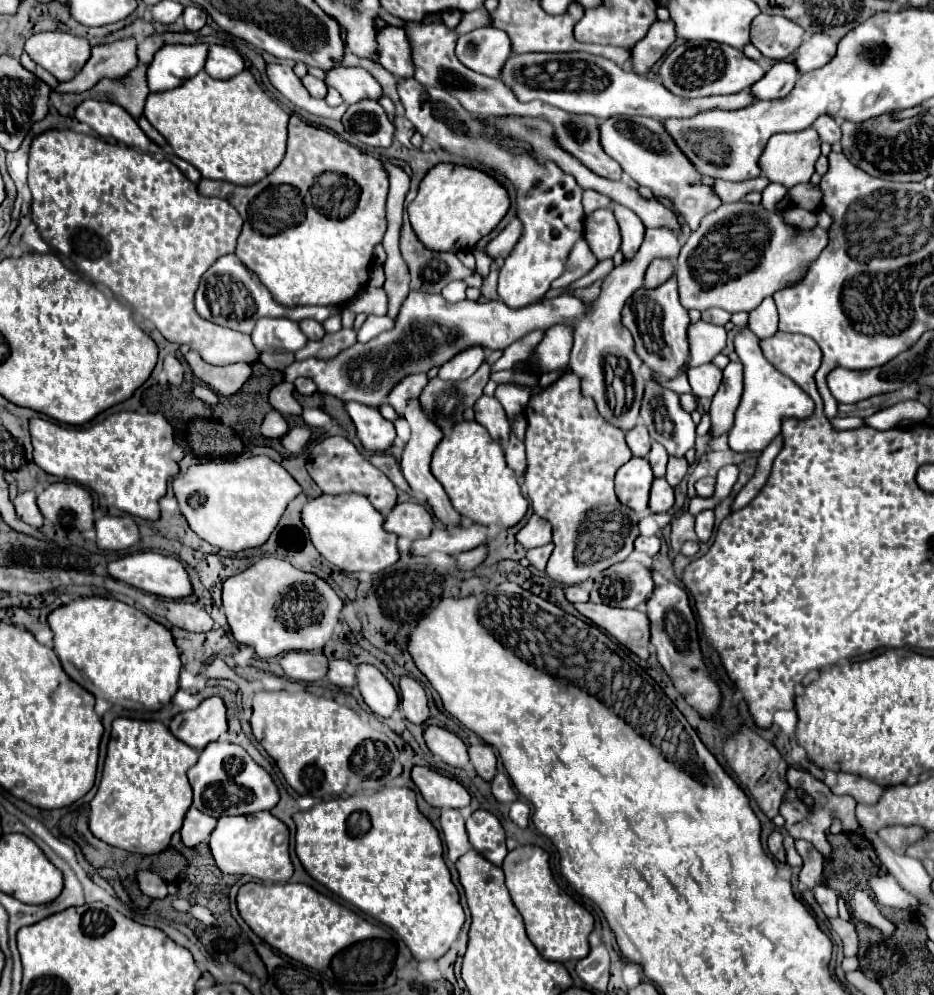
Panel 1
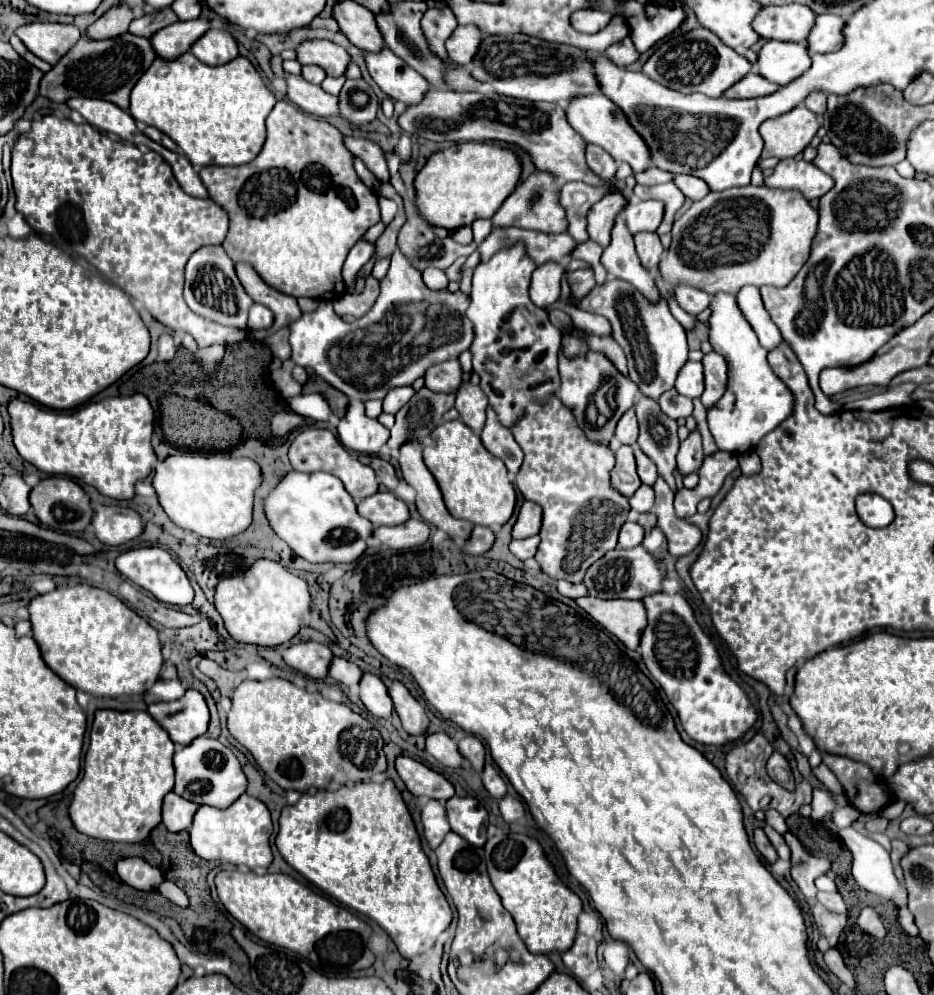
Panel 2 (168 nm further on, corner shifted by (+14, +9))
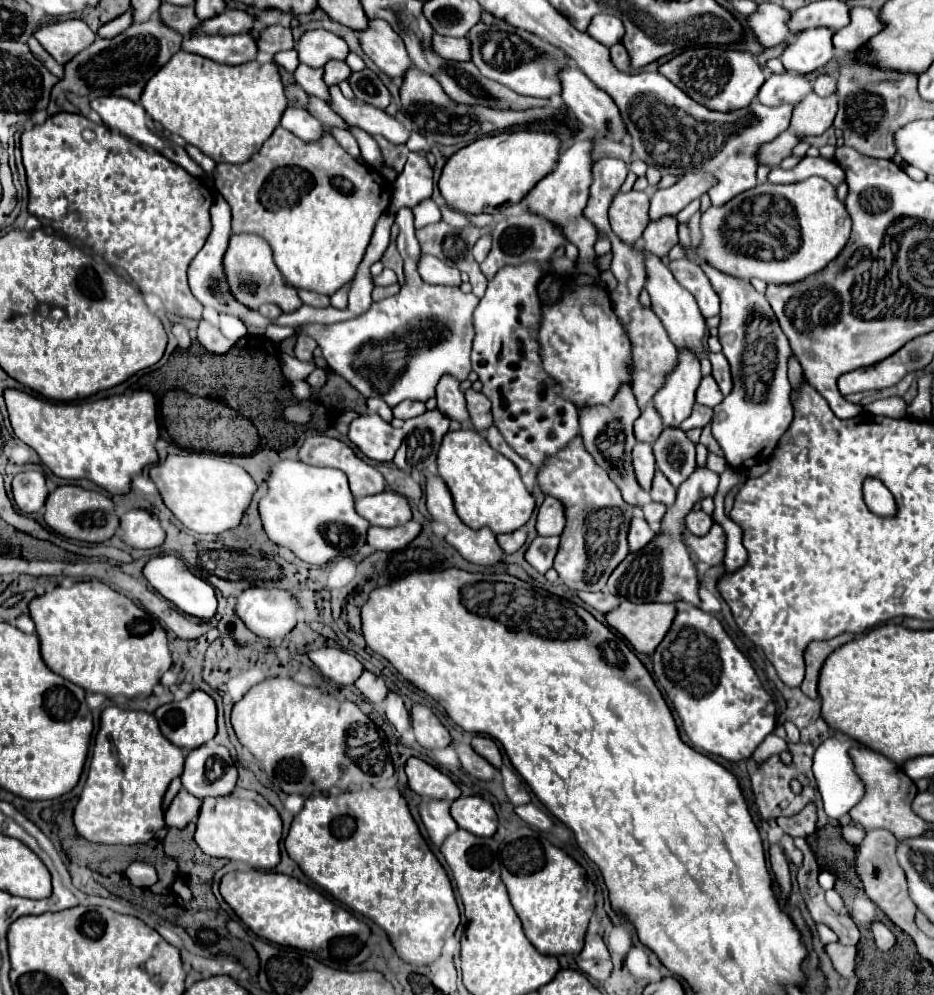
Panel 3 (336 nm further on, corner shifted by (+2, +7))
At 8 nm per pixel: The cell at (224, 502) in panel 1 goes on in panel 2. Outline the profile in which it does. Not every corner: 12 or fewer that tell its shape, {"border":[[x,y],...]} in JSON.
{"border":[[182,450],[156,464],[168,518],[204,538],[250,524],[260,466]]}

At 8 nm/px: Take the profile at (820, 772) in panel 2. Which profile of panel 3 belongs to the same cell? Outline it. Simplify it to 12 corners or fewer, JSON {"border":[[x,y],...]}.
{"border":[[770,734],[754,752],[756,762],[788,752],[786,740]]}

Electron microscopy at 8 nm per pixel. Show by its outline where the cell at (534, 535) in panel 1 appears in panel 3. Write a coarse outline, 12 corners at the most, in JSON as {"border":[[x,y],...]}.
{"border":[[546,498],[538,510],[538,536],[560,536],[564,506]]}

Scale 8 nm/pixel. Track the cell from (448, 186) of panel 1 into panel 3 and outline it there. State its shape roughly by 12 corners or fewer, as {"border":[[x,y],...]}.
{"border":[[516,130],[446,162],[438,188],[460,214],[518,204],[560,140]]}

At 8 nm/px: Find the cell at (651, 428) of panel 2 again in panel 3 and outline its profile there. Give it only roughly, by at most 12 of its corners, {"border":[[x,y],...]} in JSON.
{"border":[[666,426],[656,466],[678,488],[696,468],[694,442]]}

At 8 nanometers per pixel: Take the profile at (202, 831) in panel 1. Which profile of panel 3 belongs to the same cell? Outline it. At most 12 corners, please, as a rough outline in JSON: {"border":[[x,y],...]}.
{"border":[[184,788],[166,810],[166,826],[186,828],[202,800]]}

